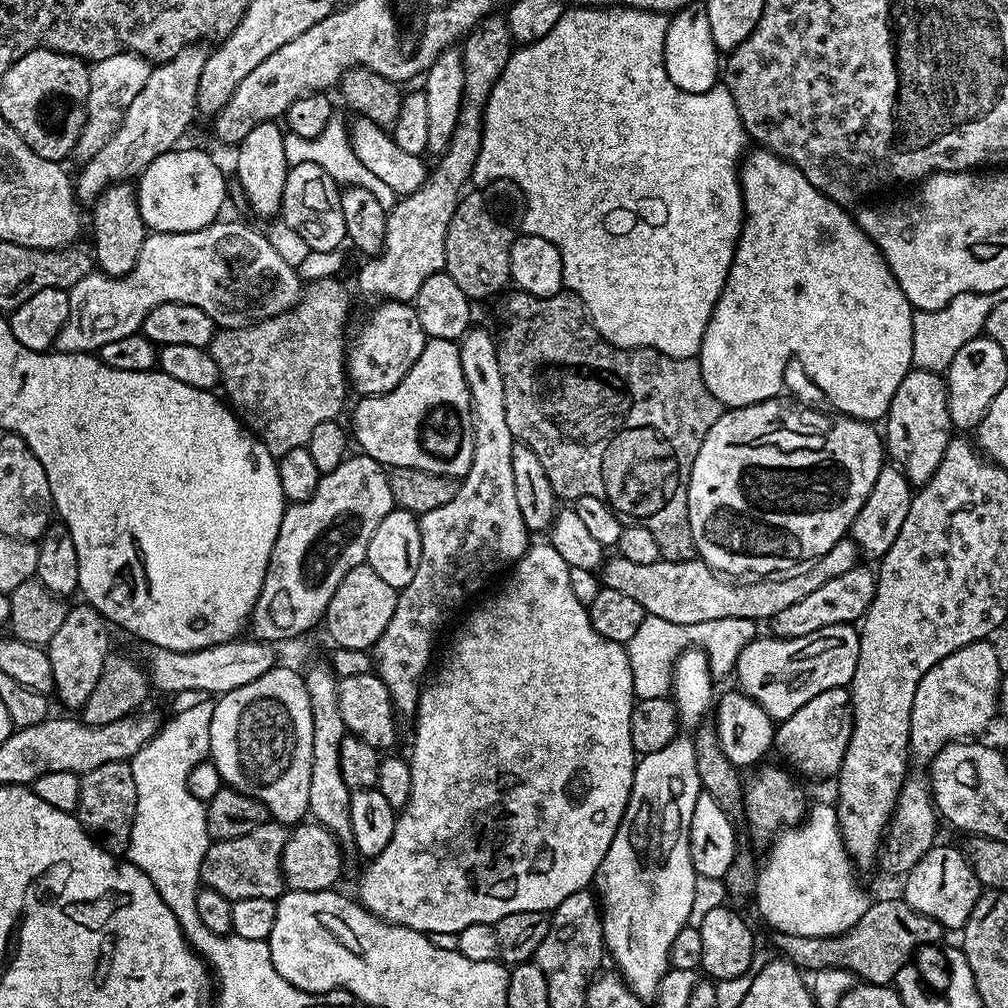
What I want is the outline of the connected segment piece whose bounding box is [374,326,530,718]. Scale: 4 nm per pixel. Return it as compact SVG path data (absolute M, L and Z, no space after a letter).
M473 326L458 343L472 407L474 454L470 470L446 506L419 513L422 558L418 570L414 570L414 578L407 586L399 589L394 618L390 618L390 626L382 630L382 638L374 645L375 675L390 690L392 705L401 717L415 717L422 681L432 660L432 643L448 615L467 598L468 592L478 591L491 572L515 565L530 547L530 533L526 522L522 522L522 510L518 510L518 497L514 494L514 441L506 422L497 341L493 333L491 336L486 329Z

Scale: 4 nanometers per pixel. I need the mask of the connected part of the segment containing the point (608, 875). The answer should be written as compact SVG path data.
M677 734L662 750L654 750L654 754L640 756L636 761L634 770L634 782L630 790L628 805L624 811L622 822L614 834L614 842L610 842L610 850L606 850L606 858L602 858L602 866L596 871L594 881L595 891L598 893L598 903L604 921L604 946L610 960L613 960L620 969L622 977L628 989L632 991L639 1000L648 1002L655 997L660 988L662 978L667 974L672 958L672 943L678 938L678 930L688 927L690 910L694 901L694 886L697 878L694 866L690 862L690 818L694 818L694 802L698 802L701 794L700 779L698 778L698 762L696 761L696 741L691 735Z

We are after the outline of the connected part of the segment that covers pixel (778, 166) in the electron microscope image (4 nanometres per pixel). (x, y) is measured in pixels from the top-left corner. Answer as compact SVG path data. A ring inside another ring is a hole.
M756 150L749 160L741 163L740 192L744 195L744 224L740 228L740 237L736 243L736 253L728 271L722 294L710 314L710 322L706 326L706 334L702 338L702 346L698 353L702 378L706 382L706 390L718 398L718 402L728 408L741 408L751 404L761 404L764 400L774 400L781 395L784 388L784 371L788 368L792 356L804 367L804 372L816 383L816 388L833 404L835 411L841 416L852 416L856 420L880 422L887 417L888 407L894 398L894 390L898 390L898 382L906 378L913 367L912 362L912 303L902 294L902 286L894 278L886 258L878 250L878 246L860 228L855 219L847 216L845 209L826 198L792 164L787 164L780 156L767 150Z

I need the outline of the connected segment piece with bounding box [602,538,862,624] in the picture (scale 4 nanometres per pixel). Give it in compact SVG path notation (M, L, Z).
M845 538L834 542L826 554L822 554L817 560L813 560L793 571L791 574L780 574L775 578L752 578L747 582L733 582L725 578L721 573L715 572L706 561L693 558L690 560L662 560L641 564L630 562L630 558L622 558L619 554L612 554L605 559L602 565L602 584L610 590L618 590L622 594L634 598L638 606L644 608L649 616L666 618L666 622L678 622L679 624L693 624L694 622L714 622L718 618L750 618L757 622L770 622L781 612L786 610L794 602L802 602L813 590L819 590L826 586L830 578L838 578L846 574L846 570L854 570L862 560L862 553L856 546L856 541Z

